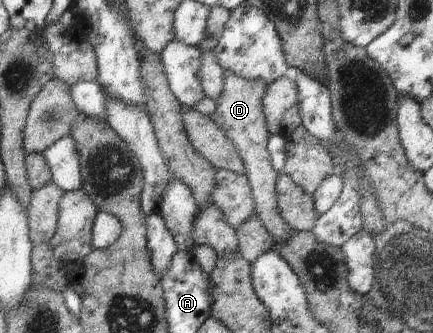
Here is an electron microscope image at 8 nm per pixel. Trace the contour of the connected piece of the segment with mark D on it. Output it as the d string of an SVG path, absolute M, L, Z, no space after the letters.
M225 72L223 91L216 101L216 112L210 118L225 134L225 137L233 142L240 159L243 160L243 174L247 176L252 191L256 216L272 235L275 244L283 244L290 237L293 229L287 225L278 210L276 177L279 173L270 162L267 144L271 133L268 130L266 117L263 113L262 99L266 87L265 82L252 82L237 74Z

